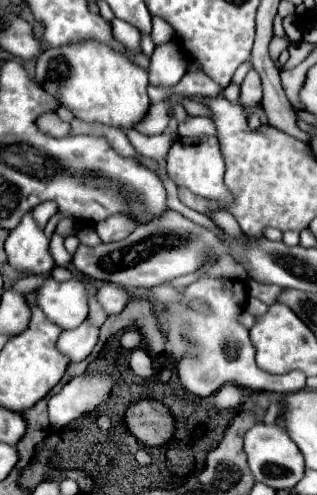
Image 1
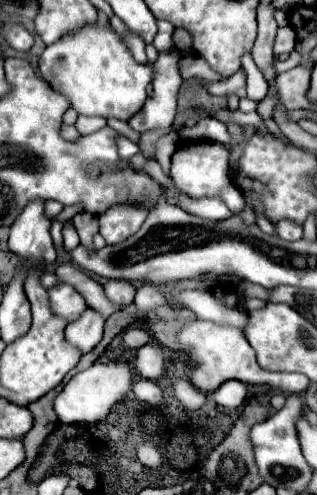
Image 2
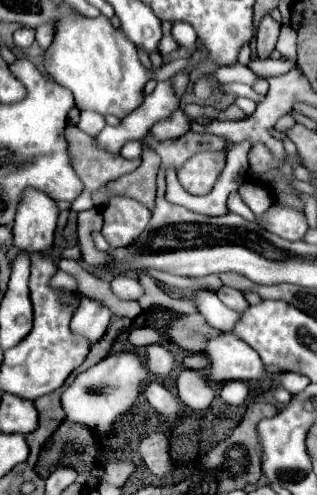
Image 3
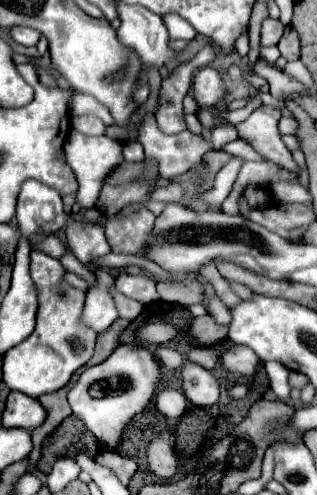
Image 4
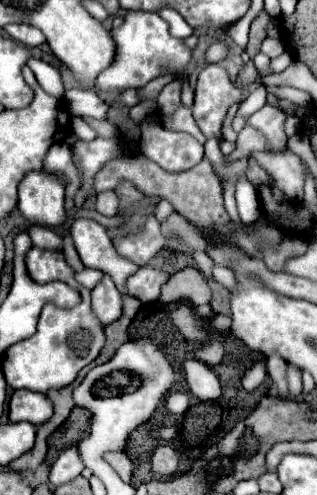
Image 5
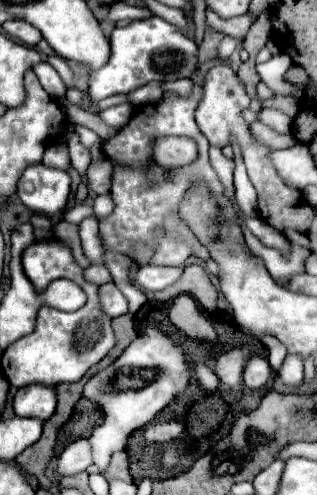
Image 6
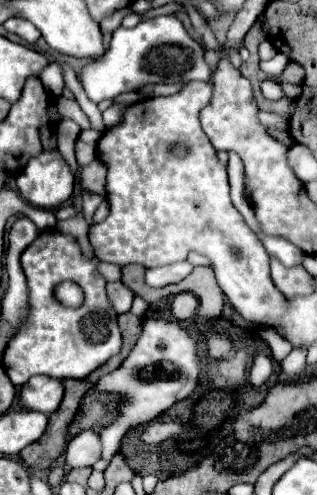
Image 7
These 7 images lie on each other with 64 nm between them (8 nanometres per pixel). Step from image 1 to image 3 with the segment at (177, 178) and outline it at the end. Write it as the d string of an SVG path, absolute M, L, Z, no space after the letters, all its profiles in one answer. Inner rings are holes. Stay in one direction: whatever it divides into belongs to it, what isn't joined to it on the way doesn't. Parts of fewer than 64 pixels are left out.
M198 152L184 166L178 168L178 180L190 194L202 196L212 192L226 162L226 152ZM230 192L230 196L228 196L228 210L230 210L230 212L234 212L234 214L244 216L246 220L256 220L256 218L254 218L254 214L252 214L252 210L244 204L244 200L240 198L240 194L238 194L238 192Z

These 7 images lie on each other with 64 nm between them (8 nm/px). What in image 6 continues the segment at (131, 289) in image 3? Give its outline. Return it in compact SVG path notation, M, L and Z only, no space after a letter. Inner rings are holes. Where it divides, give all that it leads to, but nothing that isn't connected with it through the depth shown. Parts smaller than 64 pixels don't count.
M142 266L136 276L134 282L138 288L146 290L146 292L156 292L156 290L164 290L166 286L174 284L178 280L178 276L182 274L182 268L174 268L174 266Z

